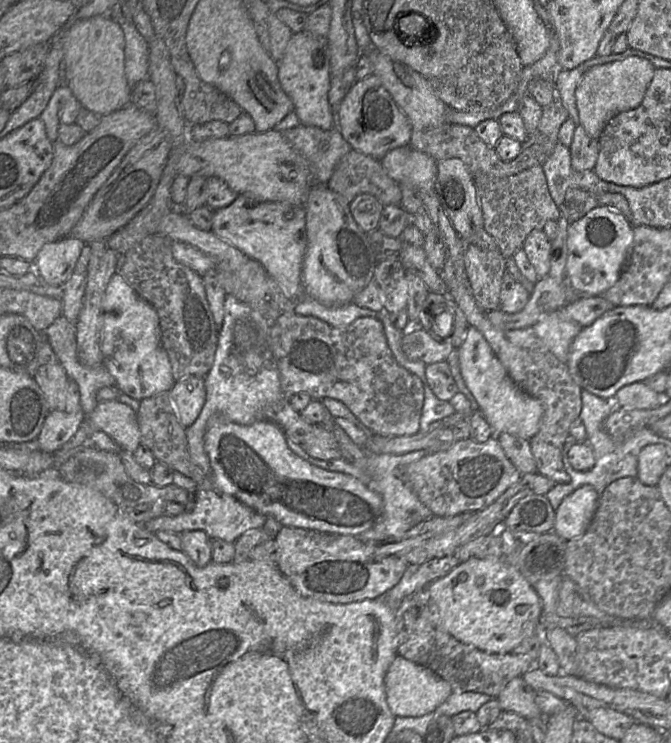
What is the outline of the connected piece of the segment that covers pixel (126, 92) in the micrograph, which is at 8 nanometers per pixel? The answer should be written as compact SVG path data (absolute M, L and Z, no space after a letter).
M96 15L72 24L62 35L62 74L82 107L100 117L131 104L131 88L125 76L125 36L108 15Z

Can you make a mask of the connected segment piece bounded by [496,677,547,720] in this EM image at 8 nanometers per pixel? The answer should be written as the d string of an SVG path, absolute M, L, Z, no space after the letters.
M522 677L513 678L496 697L503 711L515 712L525 719L547 719L535 703L535 690Z

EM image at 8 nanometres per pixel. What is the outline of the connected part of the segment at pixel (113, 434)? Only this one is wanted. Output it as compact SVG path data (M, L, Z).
M119 400L99 402L76 434L59 449L52 452L53 466L60 465L89 443L93 430L101 430L109 435L120 449L132 452L140 445L140 431L135 412L129 405Z

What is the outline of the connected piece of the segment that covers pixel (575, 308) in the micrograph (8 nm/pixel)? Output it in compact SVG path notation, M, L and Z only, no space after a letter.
M581 295L560 309L562 314L582 327L591 325L595 320L615 306L602 295Z

